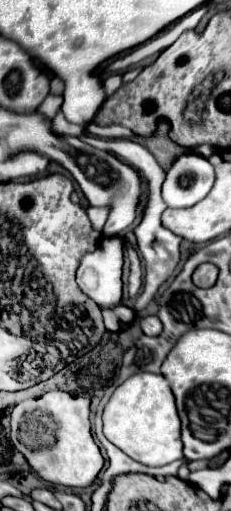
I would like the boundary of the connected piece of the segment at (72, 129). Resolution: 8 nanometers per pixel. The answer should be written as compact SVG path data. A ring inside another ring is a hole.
M58 112L55 120L53 120L53 132L59 134L59 136L83 136L85 128L79 126L79 124L67 122L62 112Z

